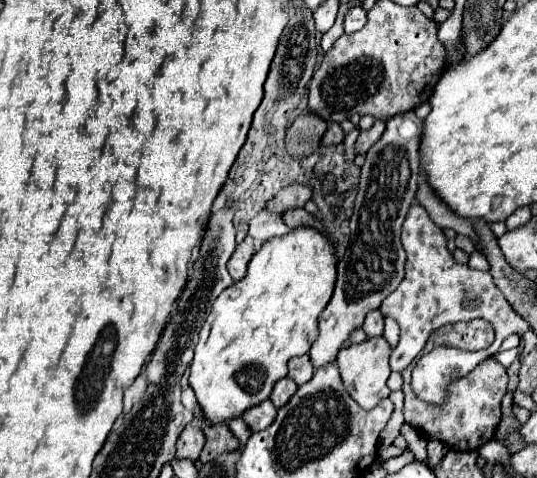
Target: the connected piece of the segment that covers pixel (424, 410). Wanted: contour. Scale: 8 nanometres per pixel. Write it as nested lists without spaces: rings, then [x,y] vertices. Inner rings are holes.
[[[495,357],[481,361],[467,377],[455,381],[455,385],[459,385],[459,393],[453,395],[451,391],[443,405],[427,405],[425,401],[419,401],[419,397],[415,397],[415,391],[411,389],[413,367],[415,365],[409,365],[401,373],[405,393],[405,421],[411,427],[423,431],[427,437],[439,439],[443,445],[451,449],[463,451],[479,449],[479,445],[487,443],[495,435],[495,427],[501,419],[501,399],[507,391],[507,371]]]

